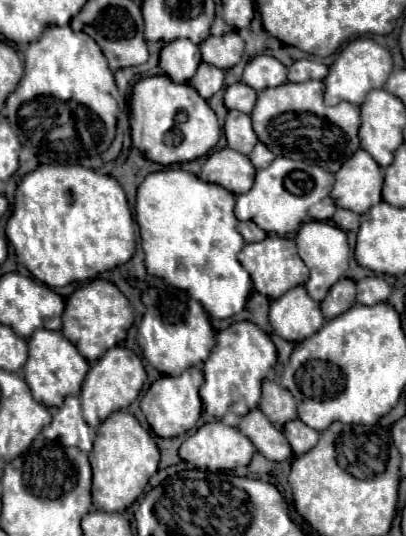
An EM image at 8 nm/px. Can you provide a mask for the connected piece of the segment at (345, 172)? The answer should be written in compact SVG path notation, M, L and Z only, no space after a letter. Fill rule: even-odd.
M359 149L335 173L331 199L335 199L337 207L341 205L343 209L363 215L367 207L381 201L381 185L383 169L365 149Z

